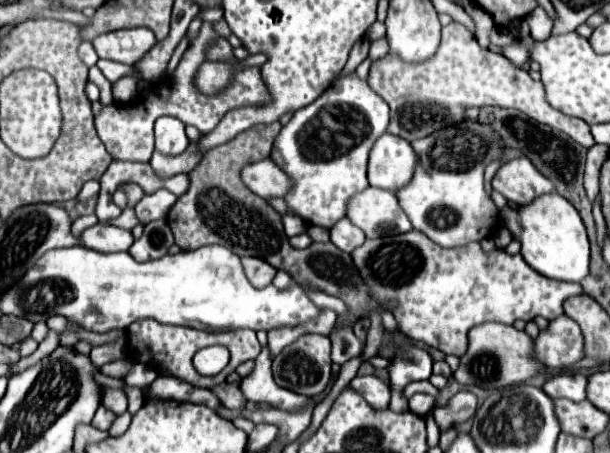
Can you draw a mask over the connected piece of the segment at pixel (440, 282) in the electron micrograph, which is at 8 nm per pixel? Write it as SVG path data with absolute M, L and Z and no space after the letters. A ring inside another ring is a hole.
M408 231L402 235L386 235L376 239L366 239L360 247L350 253L362 281L366 283L370 295L380 303L396 303L392 309L394 319L398 321L398 329L412 337L414 341L422 341L430 347L440 349L442 353L452 353L462 357L468 347L468 331L480 323L498 321L512 325L516 319L532 321L534 317L544 317L548 321L564 315L564 301L576 295L584 295L580 283L564 283L546 279L538 271L534 271L520 253L510 255L504 249L484 251L480 243L468 243L456 249L444 249L430 241L420 231Z

